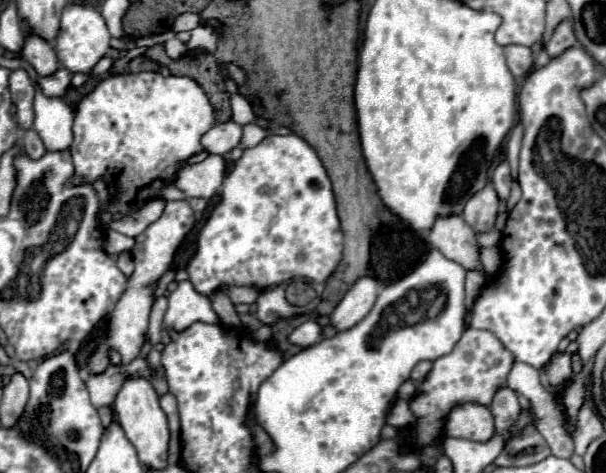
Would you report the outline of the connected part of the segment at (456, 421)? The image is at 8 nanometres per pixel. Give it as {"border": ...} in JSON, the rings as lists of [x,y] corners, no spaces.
{"border":[[[459,403],[455,405],[445,421],[443,435],[445,437],[463,437],[471,441],[489,441],[495,433],[495,423],[489,407],[479,403]]]}

